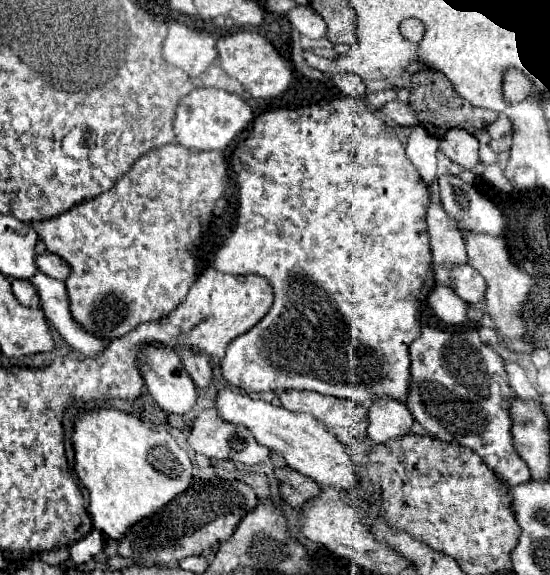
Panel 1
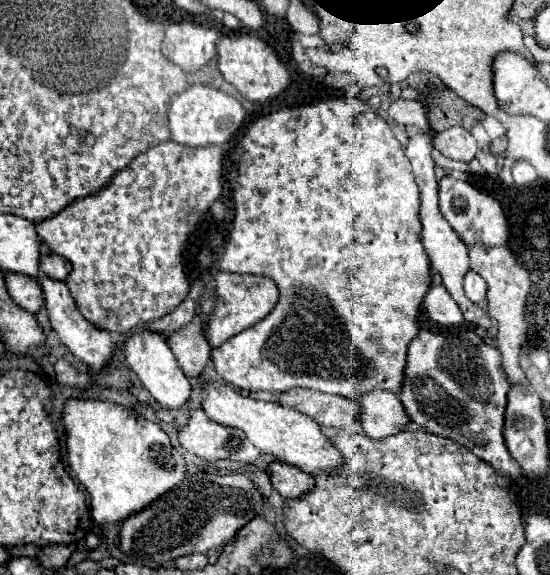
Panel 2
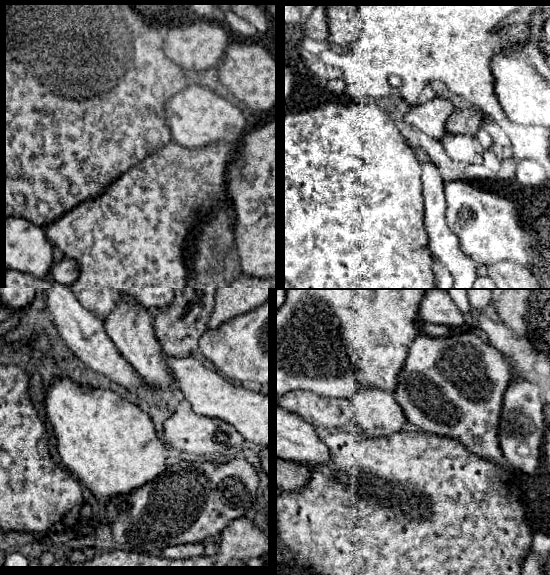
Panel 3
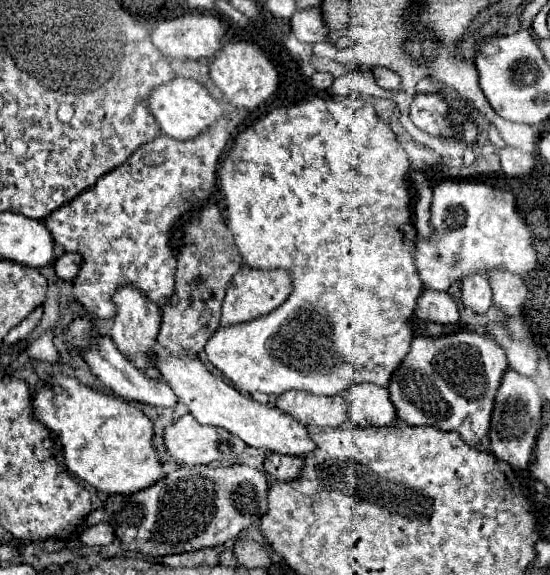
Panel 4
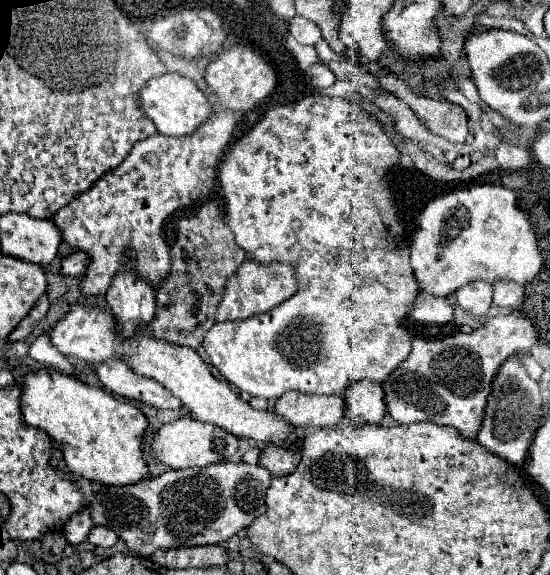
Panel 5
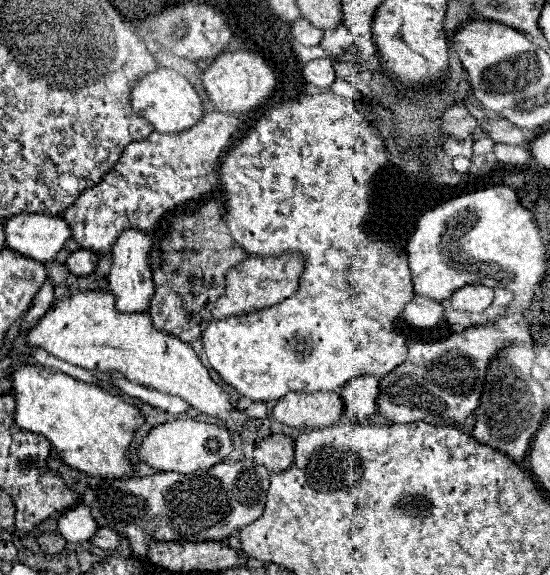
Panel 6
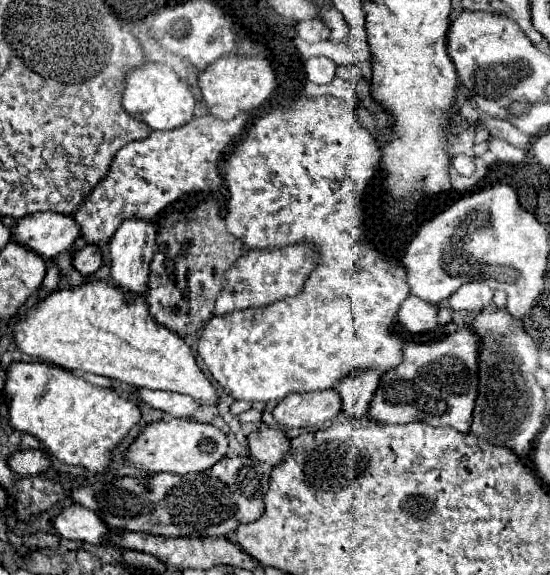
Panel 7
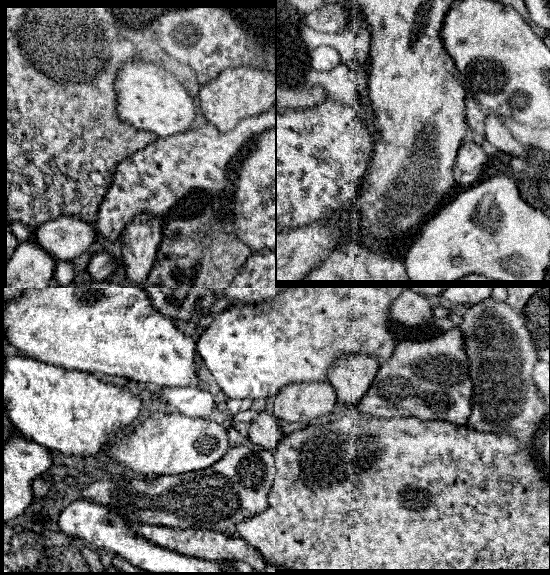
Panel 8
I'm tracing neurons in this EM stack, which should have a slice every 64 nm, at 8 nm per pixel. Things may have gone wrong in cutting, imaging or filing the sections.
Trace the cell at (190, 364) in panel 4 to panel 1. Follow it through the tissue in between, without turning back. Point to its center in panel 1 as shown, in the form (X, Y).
(307, 447)

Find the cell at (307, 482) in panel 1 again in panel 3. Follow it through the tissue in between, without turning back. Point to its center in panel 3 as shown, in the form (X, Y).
(289, 477)

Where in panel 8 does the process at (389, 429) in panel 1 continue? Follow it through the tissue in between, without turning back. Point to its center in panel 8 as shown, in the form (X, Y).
(353, 378)

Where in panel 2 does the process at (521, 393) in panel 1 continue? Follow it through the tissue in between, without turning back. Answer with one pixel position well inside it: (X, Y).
(509, 284)

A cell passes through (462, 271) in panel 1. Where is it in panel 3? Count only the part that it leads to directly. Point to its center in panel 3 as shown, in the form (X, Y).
(479, 296)

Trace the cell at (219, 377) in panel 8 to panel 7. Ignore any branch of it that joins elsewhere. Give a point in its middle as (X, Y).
(300, 177)

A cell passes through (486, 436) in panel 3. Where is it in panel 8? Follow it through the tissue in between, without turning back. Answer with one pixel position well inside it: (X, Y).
(432, 380)

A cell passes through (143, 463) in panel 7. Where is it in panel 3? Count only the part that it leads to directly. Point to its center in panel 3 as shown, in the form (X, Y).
(195, 434)

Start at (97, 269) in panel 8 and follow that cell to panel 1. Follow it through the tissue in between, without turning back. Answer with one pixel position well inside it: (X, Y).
(49, 264)

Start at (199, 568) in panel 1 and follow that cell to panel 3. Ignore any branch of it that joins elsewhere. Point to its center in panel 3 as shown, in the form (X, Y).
(178, 552)

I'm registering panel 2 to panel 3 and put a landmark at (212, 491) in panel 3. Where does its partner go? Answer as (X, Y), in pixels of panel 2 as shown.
(220, 500)

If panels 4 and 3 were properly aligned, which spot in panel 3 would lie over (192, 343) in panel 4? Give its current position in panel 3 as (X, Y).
(184, 334)

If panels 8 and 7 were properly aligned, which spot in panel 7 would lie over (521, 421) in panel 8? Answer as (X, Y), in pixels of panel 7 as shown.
(522, 427)

